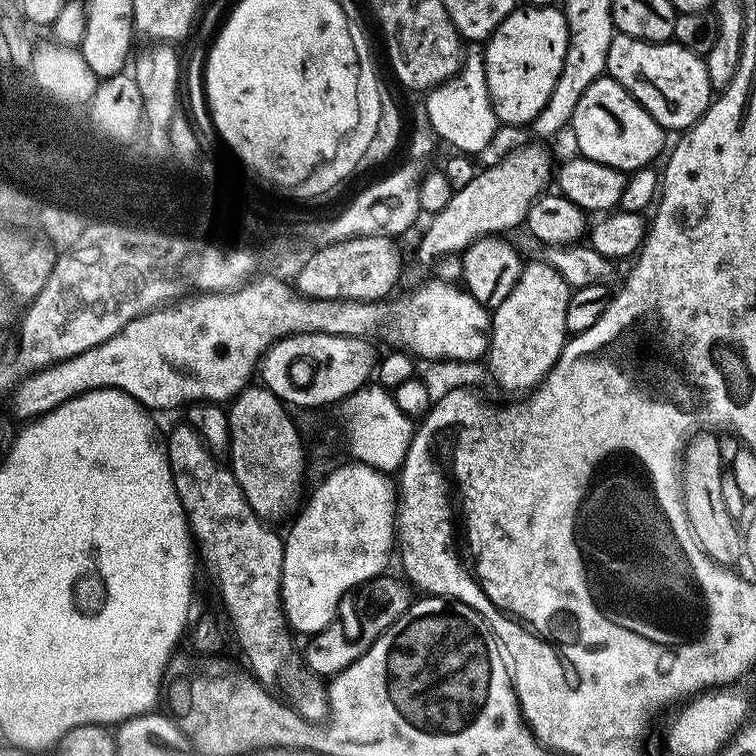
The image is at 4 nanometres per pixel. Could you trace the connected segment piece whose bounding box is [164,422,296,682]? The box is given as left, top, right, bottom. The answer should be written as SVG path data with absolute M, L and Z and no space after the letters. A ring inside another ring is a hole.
M181 422L170 434L168 438L168 444L166 440L165 452L168 454L168 465L169 465L169 475L170 479L174 482L175 492L179 496L179 500L183 504L184 513L188 517L189 529L193 534L193 537L196 539L198 550L200 550L207 562L210 566L211 570L214 571L216 576L216 580L220 586L220 594L222 596L222 600L225 603L224 606L232 620L232 626L234 628L234 632L237 635L236 640L240 646L239 651L245 654L247 657L250 657L252 660L252 664L256 666L256 670L258 670L258 674L266 680L266 682L280 682L280 672L284 672L286 668L292 668L292 660L296 660L294 656L290 656L290 647L292 645L293 635L288 631L287 620L284 616L284 610L281 606L281 594L280 594L280 586L281 586L281 572L282 572L282 558L284 557L284 543L280 534L276 534L274 531L266 528L265 521L259 517L255 510L253 510L252 506L248 504L248 500L246 500L246 496L244 496L244 492L233 475L231 469L222 461L215 457L217 456L205 443L205 441L201 438L199 432L193 429L192 425L187 422Z

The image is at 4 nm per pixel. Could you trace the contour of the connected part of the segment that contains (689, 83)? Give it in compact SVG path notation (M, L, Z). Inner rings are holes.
M617 34L610 42L606 72L665 130L691 128L706 114L714 99L714 89L710 86L710 74L704 65L704 57L675 42L651 44Z

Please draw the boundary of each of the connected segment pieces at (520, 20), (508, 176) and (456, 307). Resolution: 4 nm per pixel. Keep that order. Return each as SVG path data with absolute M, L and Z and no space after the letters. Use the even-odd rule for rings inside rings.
M518 6L496 27L483 53L490 98L499 121L527 125L543 110L544 104L550 102L552 87L558 83L567 49L568 19L559 7Z
M533 145L502 157L489 168L481 167L467 186L453 191L450 202L429 219L432 221L416 248L416 256L422 263L428 264L455 252L456 255L463 253L475 240L504 234L502 232L508 232L519 224L521 227L527 221L530 206L539 196L545 195L547 188L544 187L554 180L554 164L552 168L552 160L544 149L547 147Z
M444 280L432 281L405 302L400 320L404 323L407 347L420 360L479 361L487 353L489 309L481 306L463 287L455 288Z

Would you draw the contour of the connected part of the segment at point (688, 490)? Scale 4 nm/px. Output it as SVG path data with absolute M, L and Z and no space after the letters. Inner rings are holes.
M701 432L688 443L682 461L682 491L685 510L689 516L694 538L704 553L715 564L736 566L746 556L746 536L738 529L738 521L730 518L726 502L722 502L722 478L726 475L726 456L720 453L720 444L711 432Z

